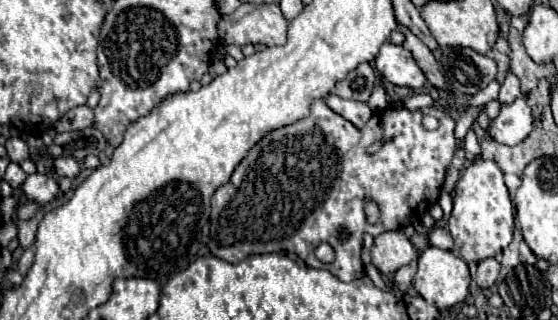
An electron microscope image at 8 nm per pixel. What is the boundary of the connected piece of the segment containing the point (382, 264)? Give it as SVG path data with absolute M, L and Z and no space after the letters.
M398 230L384 232L374 240L372 264L382 274L394 274L398 268L410 264L416 258L414 244Z

